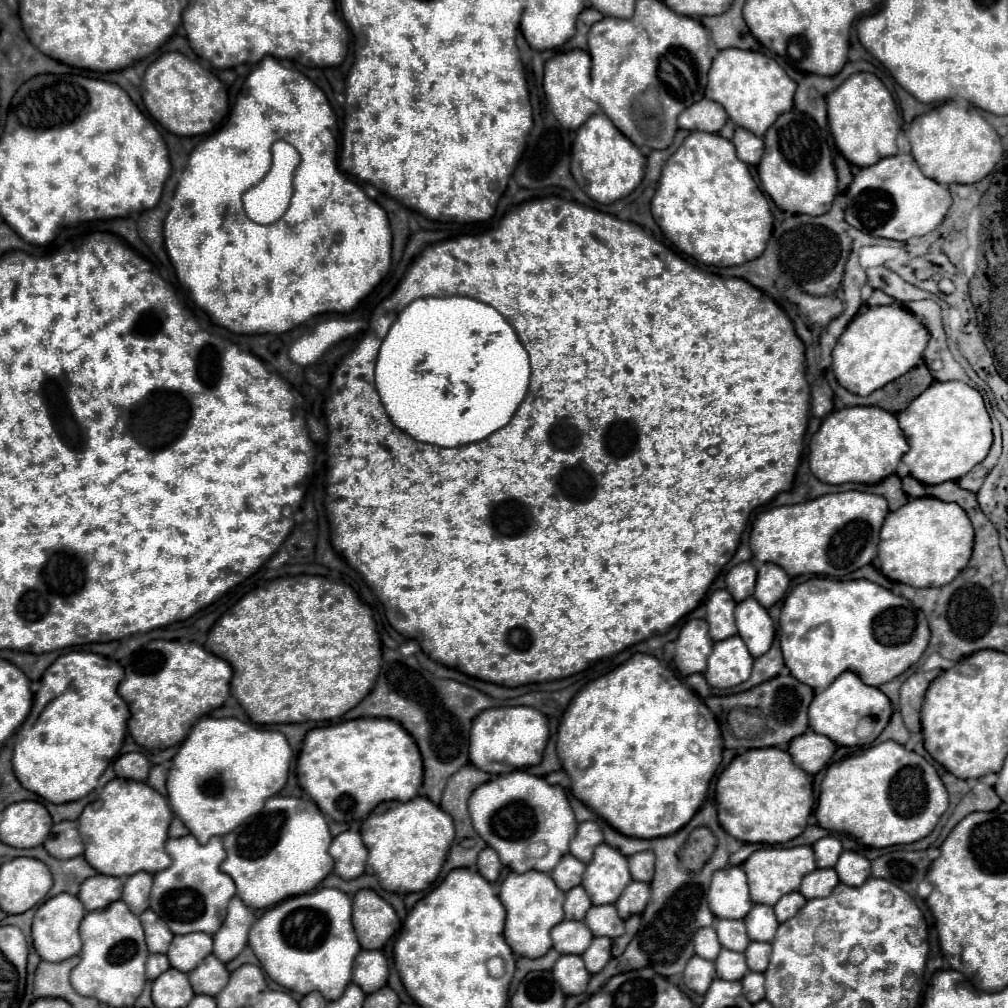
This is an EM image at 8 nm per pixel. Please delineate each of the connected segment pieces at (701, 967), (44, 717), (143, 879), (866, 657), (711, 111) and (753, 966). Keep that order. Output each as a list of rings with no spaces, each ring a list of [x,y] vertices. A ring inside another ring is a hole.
[[[694,955],[688,961],[688,965],[684,969],[684,983],[688,989],[704,995],[714,979],[716,979],[716,969],[714,969],[712,961],[702,959],[698,955]]]
[[[88,651],[60,655],[44,673],[30,715],[16,733],[12,765],[24,789],[50,803],[68,803],[96,789],[98,777],[118,755],[130,709],[116,693],[124,669],[110,657]]]
[[[136,873],[130,875],[124,883],[124,893],[122,893],[122,901],[130,907],[130,911],[134,911],[134,915],[140,915],[142,911],[148,909],[148,897],[150,897],[150,887],[152,887],[152,875],[150,873]]]
[[[814,577],[806,583],[794,587],[782,605],[780,615],[780,647],[784,653],[786,667],[804,685],[814,691],[826,689],[840,673],[854,671],[866,685],[880,687],[910,665],[914,665],[924,653],[930,641],[930,629],[924,613],[916,609],[908,599],[894,595],[892,591],[868,581],[836,581],[826,577]]]
[[[702,99],[682,111],[678,117],[678,127],[688,129],[688,131],[708,131],[708,133],[718,133],[726,123],[726,111],[720,103]]]
[[[752,941],[752,943],[748,945],[748,949],[744,951],[746,963],[748,963],[750,971],[760,971],[760,973],[762,973],[762,971],[768,967],[770,953],[772,953],[770,943],[758,943],[758,941]]]

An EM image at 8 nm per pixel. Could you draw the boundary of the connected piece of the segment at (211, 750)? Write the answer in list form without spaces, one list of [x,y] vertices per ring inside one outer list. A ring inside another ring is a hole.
[[[202,717],[182,743],[180,751],[172,759],[172,767],[168,773],[168,801],[172,805],[174,815],[190,829],[190,833],[198,839],[198,843],[206,843],[214,835],[226,835],[244,823],[250,815],[256,815],[264,801],[276,795],[288,779],[288,767],[292,759],[292,749],[286,737],[280,731],[262,729],[250,723],[244,723],[234,717],[214,719]]]

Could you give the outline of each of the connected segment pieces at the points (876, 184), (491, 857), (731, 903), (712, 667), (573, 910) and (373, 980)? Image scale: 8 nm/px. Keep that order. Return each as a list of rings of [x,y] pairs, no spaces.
[[[898,153],[856,173],[846,191],[846,221],[874,237],[908,241],[934,231],[950,209],[950,203],[952,197],[946,185],[922,175],[912,155]]]
[[[490,847],[482,849],[482,851],[478,853],[476,869],[478,869],[478,873],[480,873],[486,881],[494,883],[494,881],[498,879],[498,875],[500,875],[500,869],[502,869],[502,863],[500,863],[500,859],[498,859],[498,853],[496,853],[494,849],[490,849]]]
[[[726,867],[712,875],[708,903],[710,911],[720,919],[744,919],[748,915],[752,901],[742,867]]]
[[[734,635],[730,639],[714,643],[714,651],[708,659],[708,669],[704,671],[706,681],[712,687],[728,689],[746,681],[752,673],[752,655],[748,653],[744,641]]]
[[[574,887],[566,893],[566,903],[564,903],[564,913],[566,919],[584,919],[586,911],[592,907],[584,887]]]
[[[360,951],[354,959],[352,981],[358,983],[366,995],[382,989],[388,981],[386,957],[380,951]]]

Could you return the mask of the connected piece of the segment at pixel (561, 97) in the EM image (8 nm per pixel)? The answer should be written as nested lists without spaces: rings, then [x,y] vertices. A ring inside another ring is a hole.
[[[588,45],[586,50],[576,49],[576,51],[558,53],[550,61],[546,61],[544,93],[554,117],[568,131],[576,131],[590,115],[604,113],[604,109],[600,107],[598,99],[592,93],[592,57],[588,55]]]

